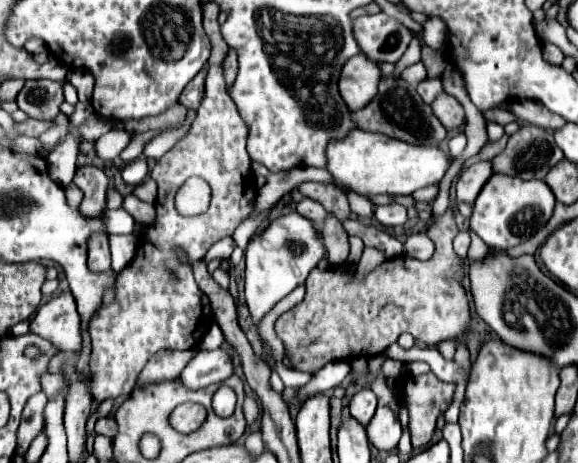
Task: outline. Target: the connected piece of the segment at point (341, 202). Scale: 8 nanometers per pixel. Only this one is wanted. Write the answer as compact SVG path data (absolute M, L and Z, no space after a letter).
M307 181L307 183L299 185L299 191L305 197L311 197L311 199L319 201L341 223L349 219L351 209L349 209L349 203L347 203L347 193L341 187L331 185L331 183L313 183L313 181Z

